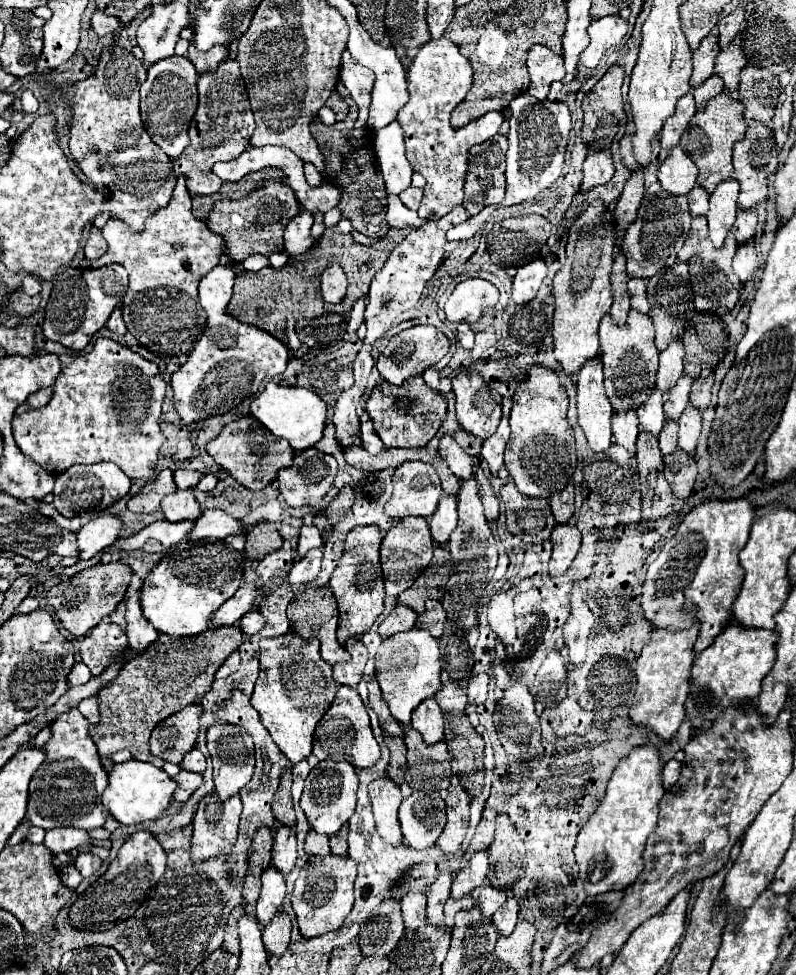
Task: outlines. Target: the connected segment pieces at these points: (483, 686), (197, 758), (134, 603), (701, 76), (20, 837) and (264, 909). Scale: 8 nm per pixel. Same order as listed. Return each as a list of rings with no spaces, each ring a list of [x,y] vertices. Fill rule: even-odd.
[[[485,672],[471,676],[469,688],[467,688],[469,704],[481,704],[481,702],[485,702],[485,698],[487,698],[487,682],[489,682],[489,676]]]
[[[193,748],[191,752],[187,752],[183,758],[183,764],[181,764],[181,768],[195,770],[195,772],[203,772],[205,766],[207,766],[207,762],[205,762],[205,756],[199,752],[199,748]]]
[[[129,590],[127,598],[125,598],[125,620],[127,620],[127,638],[129,638],[129,646],[135,654],[143,652],[143,648],[147,648],[151,642],[155,642],[159,638],[159,632],[151,626],[151,622],[147,622],[147,618],[143,616],[141,610],[141,590]]]
[[[709,34],[701,46],[693,52],[693,74],[691,74],[691,88],[697,88],[699,84],[703,84],[711,74],[713,74],[713,62],[719,54],[719,46],[717,46],[717,36]]]
[[[23,820],[23,822],[21,822],[17,828],[15,828],[15,832],[11,834],[11,838],[9,838],[7,846],[15,846],[15,844],[23,842],[23,840],[27,838],[27,832],[29,832],[29,828],[31,828],[31,822],[29,822],[29,820]]]
[[[271,866],[263,872],[261,896],[255,904],[255,916],[261,926],[267,926],[275,914],[281,910],[285,898],[285,878]]]

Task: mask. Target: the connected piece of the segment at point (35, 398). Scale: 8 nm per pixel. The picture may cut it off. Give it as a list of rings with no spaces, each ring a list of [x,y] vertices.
[[[41,388],[41,390],[33,392],[33,394],[27,398],[27,406],[29,406],[29,408],[43,408],[43,406],[49,402],[51,394],[53,394],[53,388]]]

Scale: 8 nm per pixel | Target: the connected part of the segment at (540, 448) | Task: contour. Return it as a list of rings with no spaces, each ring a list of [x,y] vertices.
[[[537,364],[527,370],[527,384],[517,388],[513,396],[509,418],[511,438],[505,448],[505,468],[515,480],[517,490],[527,498],[551,498],[555,492],[561,492],[563,486],[567,486],[571,474],[575,472],[575,438],[565,420],[567,404],[569,400],[565,388],[559,384],[555,372]]]

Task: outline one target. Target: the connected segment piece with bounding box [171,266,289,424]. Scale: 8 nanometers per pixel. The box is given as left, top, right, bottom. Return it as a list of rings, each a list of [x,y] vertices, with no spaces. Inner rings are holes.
[[[215,266],[199,284],[199,302],[207,312],[205,332],[201,334],[187,362],[171,376],[175,408],[183,424],[229,412],[243,398],[257,394],[265,378],[279,376],[287,368],[289,348],[281,340],[257,326],[239,322],[227,312],[233,280],[233,268]]]

